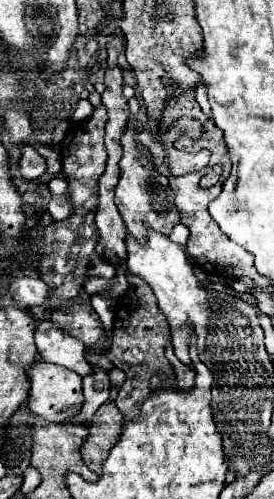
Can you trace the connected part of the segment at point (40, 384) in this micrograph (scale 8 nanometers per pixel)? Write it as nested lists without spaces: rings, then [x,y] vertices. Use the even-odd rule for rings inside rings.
[[[35,362],[31,366],[29,372],[29,380],[31,380],[31,390],[29,390],[29,410],[41,418],[45,418],[47,422],[67,422],[69,418],[73,418],[75,414],[79,414],[85,396],[83,396],[83,384],[81,384],[81,376],[51,364],[51,362]]]

